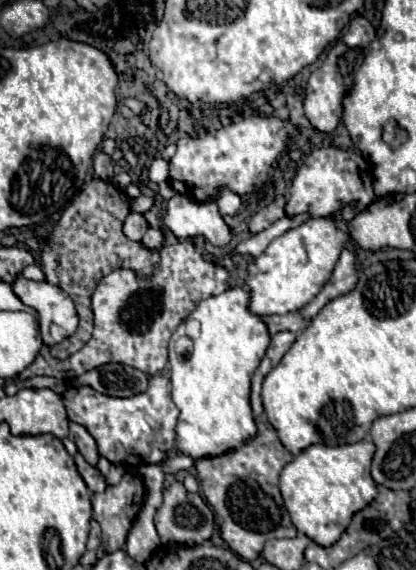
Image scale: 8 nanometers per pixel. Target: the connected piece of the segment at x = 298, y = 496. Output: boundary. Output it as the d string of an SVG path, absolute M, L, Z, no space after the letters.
M362 440L356 444L344 446L324 446L314 444L302 450L280 474L280 492L284 506L292 518L292 524L298 532L308 536L320 546L332 546L338 542L340 534L348 528L352 514L364 510L376 494L376 482L370 476L370 462L376 446L372 440Z

